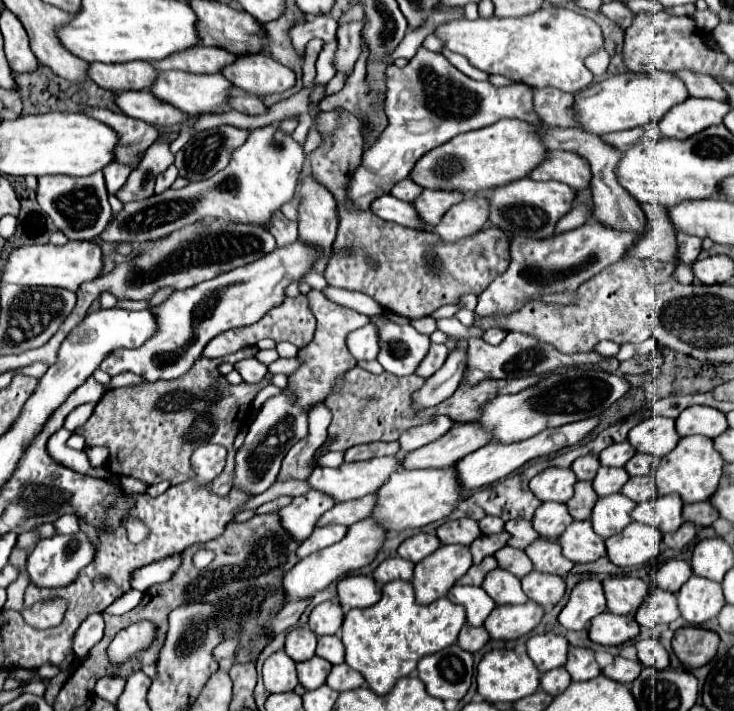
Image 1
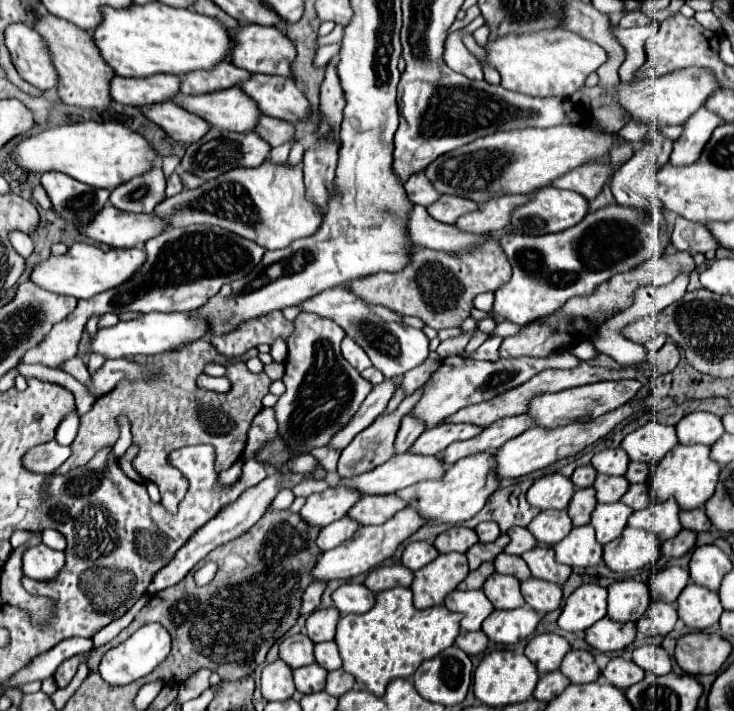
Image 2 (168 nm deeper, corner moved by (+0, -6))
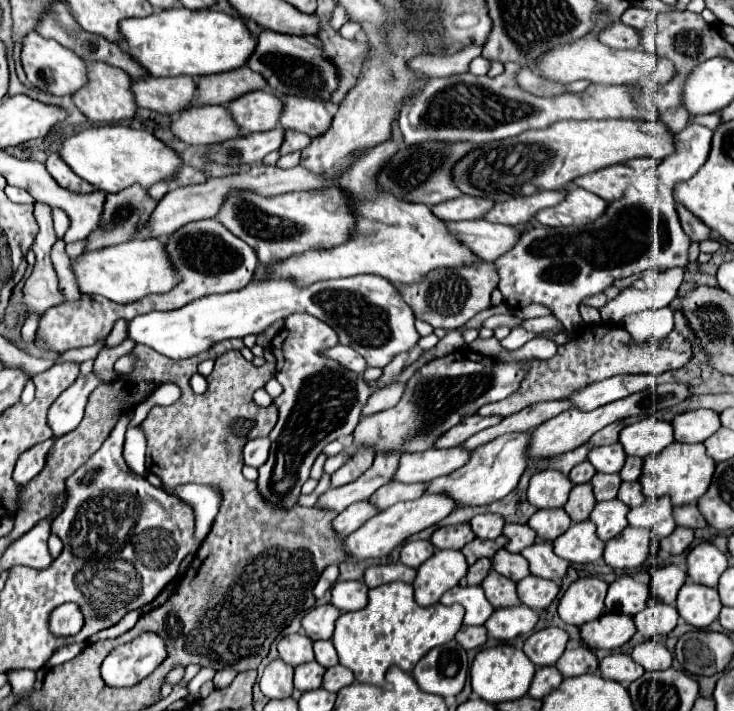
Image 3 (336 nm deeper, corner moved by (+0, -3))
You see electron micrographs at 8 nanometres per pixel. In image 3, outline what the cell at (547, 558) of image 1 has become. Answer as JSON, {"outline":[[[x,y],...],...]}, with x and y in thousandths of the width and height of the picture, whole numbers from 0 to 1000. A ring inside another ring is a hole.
{"outline":[[[751,762],[726,765],[726,768],[715,771],[710,779],[718,785],[721,802],[723,802],[726,810],[762,819],[762,816],[772,807],[772,796],[775,796],[775,793],[772,793],[772,788],[762,785],[762,782],[753,776]]]}

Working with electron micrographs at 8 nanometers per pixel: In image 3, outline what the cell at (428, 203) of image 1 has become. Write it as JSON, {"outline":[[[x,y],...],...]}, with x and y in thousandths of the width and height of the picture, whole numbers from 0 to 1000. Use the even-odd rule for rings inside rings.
{"outline":[[[628,273],[625,278],[617,278],[612,284],[601,284],[601,287],[590,290],[587,298],[598,309],[606,309],[606,312],[609,309],[650,309],[669,290],[672,290],[672,281],[661,281],[661,278],[647,278],[647,276]]]}

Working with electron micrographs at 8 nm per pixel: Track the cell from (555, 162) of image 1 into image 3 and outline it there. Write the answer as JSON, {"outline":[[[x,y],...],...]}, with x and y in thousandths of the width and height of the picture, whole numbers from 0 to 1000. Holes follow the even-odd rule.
{"outline":[[[841,231],[841,233],[819,236],[813,242],[802,242],[792,250],[783,250],[781,259],[819,276],[827,284],[832,284],[832,281],[846,278],[860,248],[862,248],[862,236],[857,236],[851,231]]]}

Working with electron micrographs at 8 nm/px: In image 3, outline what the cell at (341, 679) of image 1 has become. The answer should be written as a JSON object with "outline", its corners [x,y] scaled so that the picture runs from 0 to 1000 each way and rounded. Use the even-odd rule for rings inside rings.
{"outline":[[[465,934],[448,940],[448,942],[443,945],[443,951],[440,951],[440,968],[448,970],[448,973],[462,973],[465,968],[470,968],[470,965],[475,965],[475,962],[481,962],[481,959],[484,959],[481,945],[473,942],[473,940],[465,937]]]}

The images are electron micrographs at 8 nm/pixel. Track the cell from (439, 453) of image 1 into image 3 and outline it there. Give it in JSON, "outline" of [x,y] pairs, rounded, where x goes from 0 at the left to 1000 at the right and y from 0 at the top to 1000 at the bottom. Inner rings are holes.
{"outline":[[[751,563],[751,565],[737,565],[737,568],[726,568],[710,579],[702,579],[691,588],[685,588],[677,599],[669,599],[663,605],[655,605],[650,610],[644,610],[639,619],[634,619],[631,630],[634,633],[644,633],[650,630],[653,624],[661,624],[661,622],[669,622],[680,613],[688,613],[688,610],[699,610],[699,608],[721,608],[726,602],[732,602],[734,596],[740,596],[743,591],[775,577],[778,568],[772,563]]]}

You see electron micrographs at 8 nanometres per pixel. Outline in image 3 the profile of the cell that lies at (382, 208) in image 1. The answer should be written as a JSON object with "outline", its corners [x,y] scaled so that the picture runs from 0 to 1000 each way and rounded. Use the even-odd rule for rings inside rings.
{"outline":[[[661,309],[606,312],[606,318],[620,326],[628,343],[634,343],[647,360],[663,368],[672,368],[683,357],[688,357],[704,340],[707,332],[707,323],[699,318],[669,315]]]}

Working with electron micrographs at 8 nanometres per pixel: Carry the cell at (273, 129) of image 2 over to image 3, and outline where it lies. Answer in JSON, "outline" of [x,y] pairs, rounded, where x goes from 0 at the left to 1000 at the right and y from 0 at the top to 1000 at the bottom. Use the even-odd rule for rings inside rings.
{"outline":[[[386,183],[386,186],[388,186],[388,197],[386,197],[383,208],[380,208],[383,217],[394,217],[394,214],[402,214],[402,211],[413,211],[424,200],[421,191],[416,191],[416,188],[405,186],[405,183]]]}

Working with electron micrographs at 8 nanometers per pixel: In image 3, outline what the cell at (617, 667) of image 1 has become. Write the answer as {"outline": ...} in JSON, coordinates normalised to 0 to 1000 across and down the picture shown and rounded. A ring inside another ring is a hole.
{"outline":[[[832,920],[816,931],[816,948],[827,956],[838,956],[846,962],[857,962],[868,954],[873,954],[879,942],[862,931],[857,920]]]}

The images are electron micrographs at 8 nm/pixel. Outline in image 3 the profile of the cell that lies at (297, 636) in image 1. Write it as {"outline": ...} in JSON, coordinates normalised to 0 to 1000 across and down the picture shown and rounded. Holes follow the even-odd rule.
{"outline":[[[405,889],[405,892],[394,892],[388,895],[380,906],[380,923],[383,928],[388,928],[394,937],[407,937],[407,934],[416,934],[416,931],[424,931],[429,928],[426,925],[426,903],[421,900],[421,895],[416,895],[413,889]]]}

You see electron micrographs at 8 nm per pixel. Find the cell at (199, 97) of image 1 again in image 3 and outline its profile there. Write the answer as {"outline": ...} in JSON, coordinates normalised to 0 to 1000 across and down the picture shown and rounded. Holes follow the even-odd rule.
{"outline":[[[347,127],[337,129],[309,149],[312,160],[317,163],[320,174],[334,186],[361,186],[377,177],[383,166],[383,141],[366,127]]]}

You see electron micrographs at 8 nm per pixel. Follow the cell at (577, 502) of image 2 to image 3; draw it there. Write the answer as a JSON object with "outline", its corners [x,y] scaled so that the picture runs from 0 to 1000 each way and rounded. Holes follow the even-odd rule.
{"outline":[[[789,681],[778,689],[778,698],[770,709],[770,720],[775,723],[775,729],[781,734],[794,734],[802,729],[811,709],[813,709],[813,703],[808,695],[808,684],[805,681]]]}

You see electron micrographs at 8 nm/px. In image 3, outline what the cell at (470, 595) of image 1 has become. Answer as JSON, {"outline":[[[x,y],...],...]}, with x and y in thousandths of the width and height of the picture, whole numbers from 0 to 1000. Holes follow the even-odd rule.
{"outline":[[[620,824],[612,833],[604,835],[601,850],[614,852],[614,850],[628,850],[634,855],[634,880],[647,880],[647,878],[661,878],[661,872],[669,866],[674,858],[666,844],[658,835],[655,824]]]}

